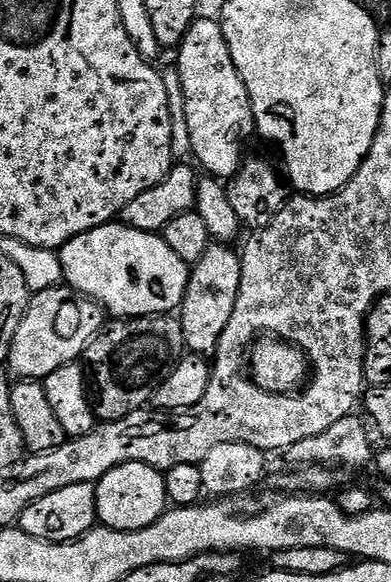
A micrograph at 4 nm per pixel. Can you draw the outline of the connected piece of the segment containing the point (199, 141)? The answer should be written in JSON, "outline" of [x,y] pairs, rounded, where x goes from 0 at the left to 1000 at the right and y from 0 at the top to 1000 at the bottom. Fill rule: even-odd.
{"outline":[[[501,33],[483,46],[473,67],[453,79],[455,91],[453,117],[463,136],[463,156],[473,163],[473,211],[483,211],[483,239],[496,275],[509,275],[506,289],[519,289],[522,299],[588,308],[621,282],[621,254],[639,235],[655,234],[655,225],[637,156],[627,156],[627,143],[616,129],[606,129],[606,115],[596,115],[596,95],[586,95],[586,74],[575,74],[568,41],[558,34]]]}

